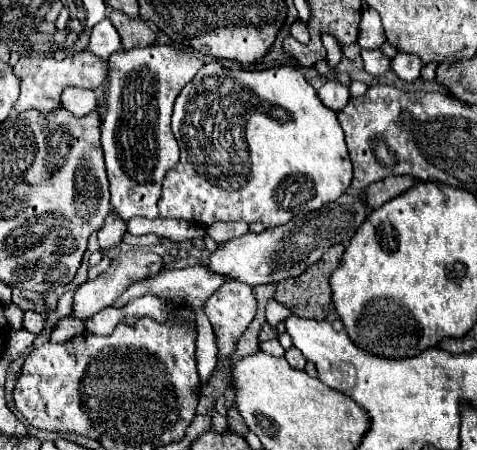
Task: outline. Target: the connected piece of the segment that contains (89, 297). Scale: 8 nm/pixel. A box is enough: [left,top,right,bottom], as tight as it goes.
[73,250,163,320]

